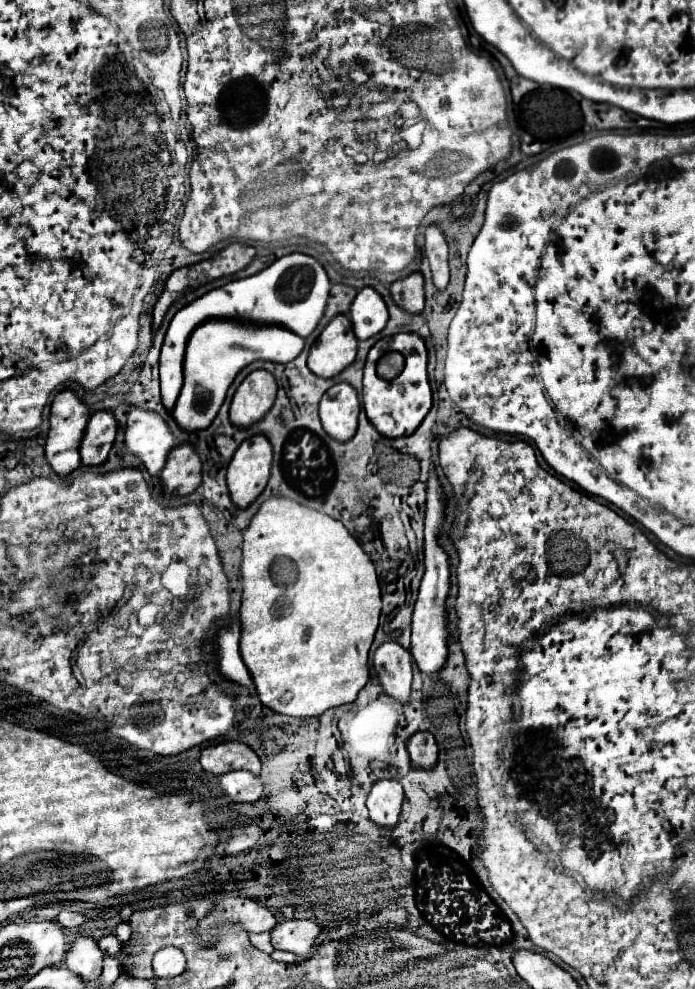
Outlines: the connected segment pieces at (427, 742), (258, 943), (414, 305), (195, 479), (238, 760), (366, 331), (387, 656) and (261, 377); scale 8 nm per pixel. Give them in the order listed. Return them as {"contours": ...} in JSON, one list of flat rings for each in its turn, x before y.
{"contours":[[[429,731,415,733,411,741,407,743,407,751,411,757,411,767,413,769,433,769,437,763,437,743,435,737]],[[261,933,261,935,249,935,249,939,251,939,251,943,257,947,257,949,261,949,261,951,265,951,265,953,273,953,273,945,271,945,271,935,269,933]],[[411,273,405,279,399,279,391,285,391,295,395,303,409,311,409,313,421,313,425,307,425,289,423,289,423,275]],[[191,443,177,445,161,471,163,491,167,495,189,495,201,483,201,459]],[[221,743,215,747,207,747,201,751,199,763,207,773,213,775,223,775,237,769,249,771,253,775,259,775,261,771,259,757,245,743]],[[363,287,357,293,349,315,351,315,351,323,357,339,369,339,377,335,389,319,387,305,373,287]],[[389,641,377,647,373,655,373,669,385,695,409,703,411,695,411,655,399,643]],[[265,369,251,371,233,395,229,409,231,421,235,421,237,427,249,427,251,423,259,421,259,417,263,417,263,413,271,409,275,393,277,383,269,371]]]}

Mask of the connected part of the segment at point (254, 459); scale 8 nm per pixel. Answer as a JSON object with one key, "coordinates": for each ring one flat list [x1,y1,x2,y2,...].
{"coordinates":[[259,433,245,439,227,467,227,487,239,507,247,507,267,485,273,449,269,439]]}

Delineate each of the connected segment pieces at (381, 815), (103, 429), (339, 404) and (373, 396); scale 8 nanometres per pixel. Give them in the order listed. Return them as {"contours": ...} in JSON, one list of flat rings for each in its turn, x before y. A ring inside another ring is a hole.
{"contours":[[[377,781,367,797,369,819,385,829,393,829,399,823,403,803,403,787,397,781]],[[95,411,87,423,85,437,81,441,79,453,85,465,101,465,115,441,117,421,111,411]],[[335,383,321,399,319,415,323,429,337,441,347,441,357,431,359,399,351,383]],[[397,333,391,337,379,339,375,343,375,347,381,351,389,351,389,353,385,353,377,361,377,373,375,373,373,363,365,365,365,375,363,375,365,413,367,413,369,421,375,425,375,429,379,429,379,433,389,439,411,435,421,425,421,421,425,419,425,415,431,409,431,385,429,385,429,377,427,377,425,341,417,333],[385,379,391,379,391,381,385,381]]]}

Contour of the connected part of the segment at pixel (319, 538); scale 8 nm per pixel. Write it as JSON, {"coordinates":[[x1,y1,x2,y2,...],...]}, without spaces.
{"coordinates":[[273,495,267,501,263,501,253,515,249,527,243,531,243,565,241,565,241,583,243,583,243,603,241,603,241,657,247,665,255,691,261,699,261,703,277,713,291,715,291,717,319,717,331,707,339,707,345,703,355,701,357,693,363,689,363,685,369,679,369,647,373,643,377,625,379,625,379,613,381,613,381,591,375,567,369,559,369,555,361,549,361,545,351,537,351,533,345,529,345,525,321,511,309,509,305,505,299,505,297,501,281,495]]}

